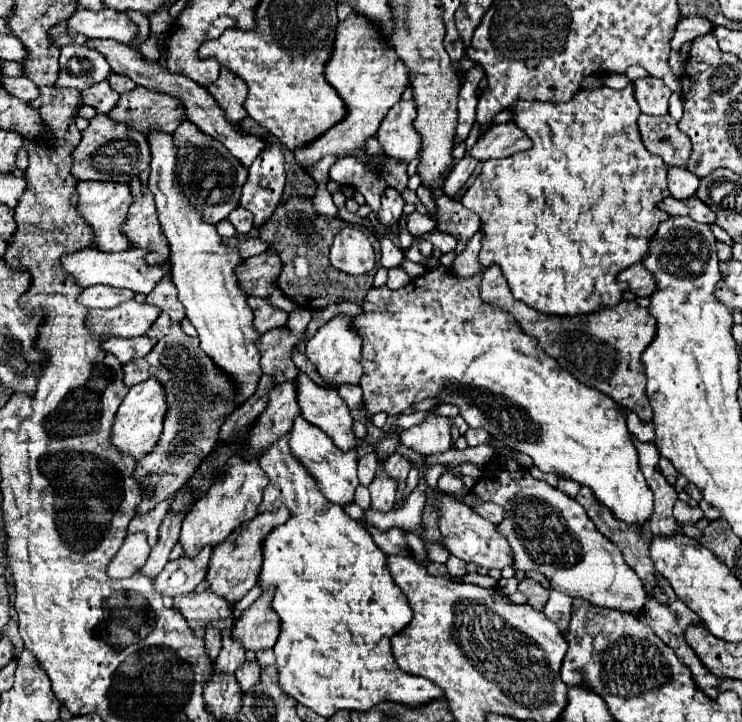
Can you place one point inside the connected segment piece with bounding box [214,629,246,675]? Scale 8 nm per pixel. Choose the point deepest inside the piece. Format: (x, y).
(232, 656)

